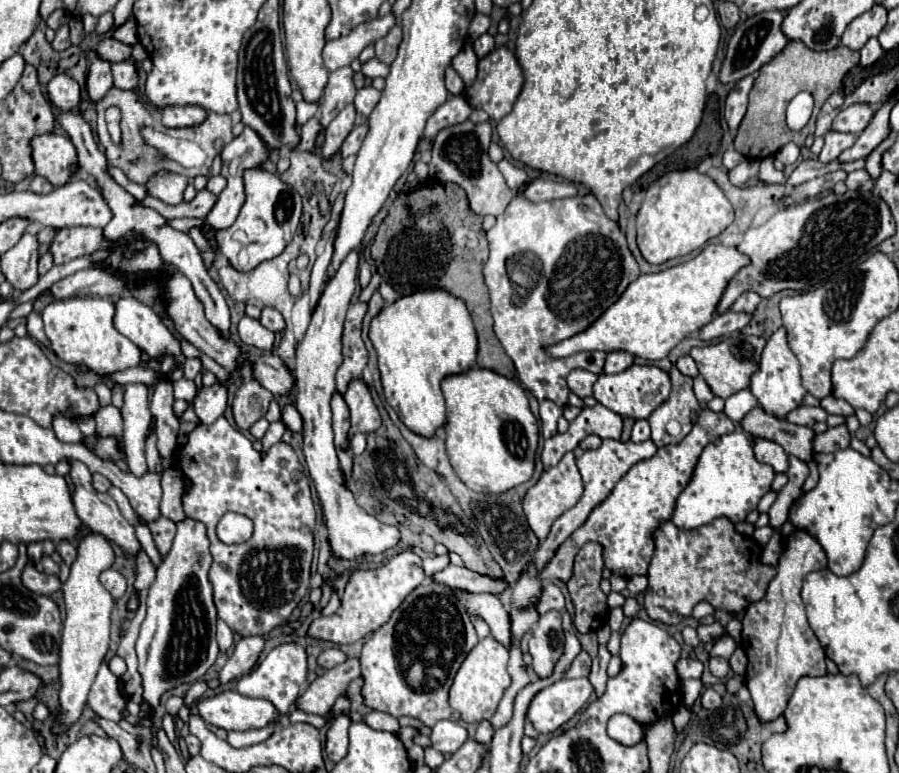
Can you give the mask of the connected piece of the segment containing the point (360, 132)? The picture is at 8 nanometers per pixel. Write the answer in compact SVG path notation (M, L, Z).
M357 125L357 127L347 135L347 139L345 139L343 145L341 145L341 157L343 157L343 159L349 157L349 155L355 155L355 153L359 151L365 133L367 133L367 125Z

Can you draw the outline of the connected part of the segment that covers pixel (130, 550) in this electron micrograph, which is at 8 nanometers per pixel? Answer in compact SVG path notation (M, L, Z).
M67 459L67 463L71 465L71 481L75 485L75 491L73 491L73 505L75 505L75 511L77 511L77 517L83 521L83 525L87 525L91 531L99 531L101 535L105 535L107 539L111 539L113 543L117 543L123 553L127 557L135 557L137 551L141 549L137 537L135 537L135 529L127 523L127 519L121 515L117 503L105 495L105 493L99 493L95 491L93 487L93 481L91 481L91 471L87 469L85 463L81 461L75 461L75 459Z

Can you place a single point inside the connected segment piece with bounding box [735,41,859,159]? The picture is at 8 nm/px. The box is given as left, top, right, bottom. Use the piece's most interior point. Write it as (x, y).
(763, 131)

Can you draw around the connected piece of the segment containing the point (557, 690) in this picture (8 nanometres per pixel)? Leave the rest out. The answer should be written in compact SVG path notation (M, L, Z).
M587 677L559 679L533 697L527 709L527 721L539 733L553 733L587 703L591 693L593 687Z

